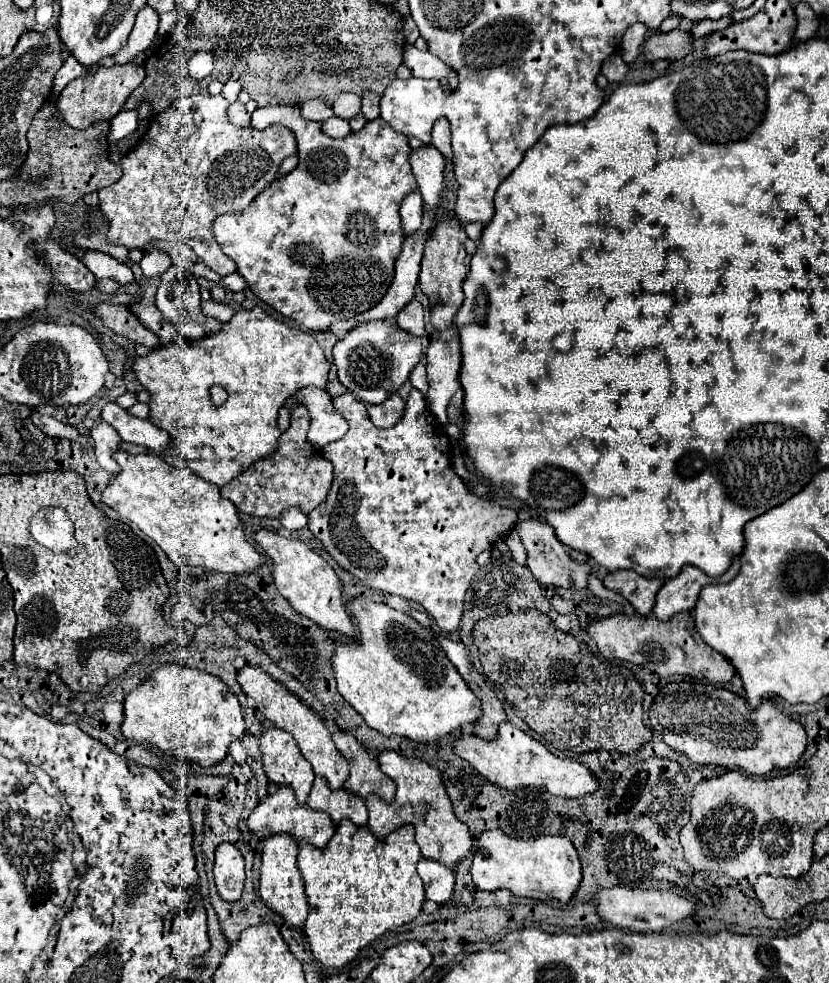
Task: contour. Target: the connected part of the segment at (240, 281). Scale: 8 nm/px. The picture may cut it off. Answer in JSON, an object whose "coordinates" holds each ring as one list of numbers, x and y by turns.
{"coordinates":[[229,273,227,277,223,277,223,283,225,283,225,287,231,289,231,291,243,291,243,289,247,287,245,279,243,279,239,273]]}

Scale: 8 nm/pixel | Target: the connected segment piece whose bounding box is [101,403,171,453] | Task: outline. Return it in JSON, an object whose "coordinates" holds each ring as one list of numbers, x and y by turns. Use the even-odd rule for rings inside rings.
{"coordinates":[[107,403,103,407,101,419,105,423,109,423,119,433,119,437,123,441,135,443,135,445,143,445,147,449,153,449,153,453,155,451,163,451,169,445,169,441,171,441,169,435,165,435,165,431,155,427,147,419,139,419,139,417,129,415,117,403]]}

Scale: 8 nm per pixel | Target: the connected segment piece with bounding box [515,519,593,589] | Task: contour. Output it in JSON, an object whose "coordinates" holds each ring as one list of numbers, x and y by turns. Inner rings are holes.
{"coordinates":[[523,521,517,527,517,533,521,537,521,543,527,551,527,567,531,569,533,577,551,587,563,587,563,589,585,589,587,577,593,573,593,567,589,563,577,563,569,553,567,547,557,539,555,531,543,523,543,521]]}

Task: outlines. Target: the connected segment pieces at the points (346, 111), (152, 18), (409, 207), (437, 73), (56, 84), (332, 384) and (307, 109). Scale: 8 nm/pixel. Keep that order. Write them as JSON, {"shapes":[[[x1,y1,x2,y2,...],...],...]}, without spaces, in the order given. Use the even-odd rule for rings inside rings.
{"shapes":[[[343,93,333,103,333,111,337,117,343,117,349,121,351,117,355,117,361,111,361,97,355,93]],[[145,5,139,15,137,15,137,23,135,29,131,31,131,37,127,41,127,45,119,51,119,55,115,55,115,63,125,65,129,63,137,53,147,51,151,47,151,43,157,39,157,27,159,27,159,15,153,7]],[[411,191,405,195,401,203,401,219,403,219,405,235,411,235,419,229,421,217,423,217,423,199,417,191]],[[415,45,405,47,403,63,413,71,415,77,423,79,445,79,451,89,457,87,457,71,447,67,443,61,439,61,429,51,419,51]],[[67,57,65,59,65,63,63,63,63,67,59,69,59,73,55,75,55,81,53,81,53,97,51,97,51,101,55,101,57,99,57,95,73,81,73,79,77,79,77,77,81,77,83,73,93,73,97,67,93,65,93,67,83,67,75,57]],[[331,363,331,371,329,371,327,391,329,391,329,395,331,395,331,397,337,397,337,395,341,395,341,393,345,393,345,391,347,391,347,389,339,383,339,379,337,379,337,369,335,369,335,365,333,365,333,363]],[[307,101,301,105,301,115,305,119,313,119,313,121,323,121,333,117,333,111,323,103,323,101]]]}

